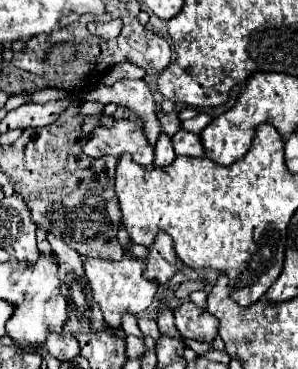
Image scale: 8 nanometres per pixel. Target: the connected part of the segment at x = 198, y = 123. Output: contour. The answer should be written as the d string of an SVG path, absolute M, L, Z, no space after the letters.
M198 113L194 119L188 119L188 121L184 121L182 125L184 125L184 129L188 129L188 131L192 131L192 133L200 133L208 123L210 123L210 115L206 115L206 113Z

